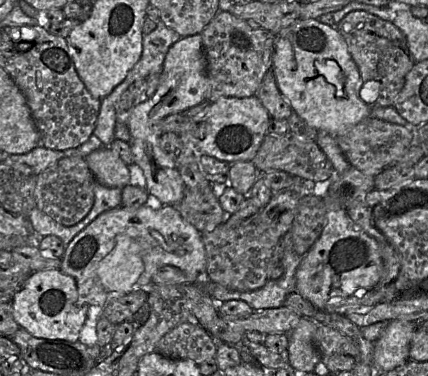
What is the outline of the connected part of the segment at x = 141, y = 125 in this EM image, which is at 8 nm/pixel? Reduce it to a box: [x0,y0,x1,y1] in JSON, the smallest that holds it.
[128,34,209,205]

